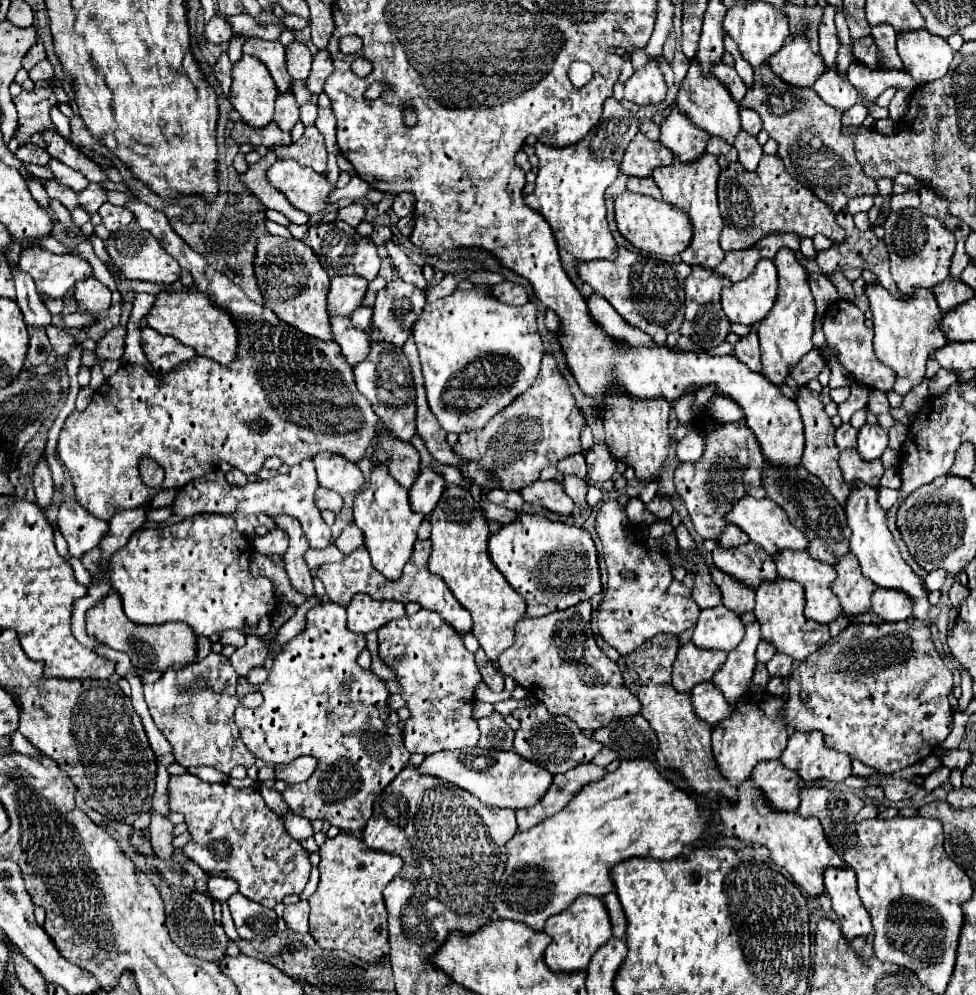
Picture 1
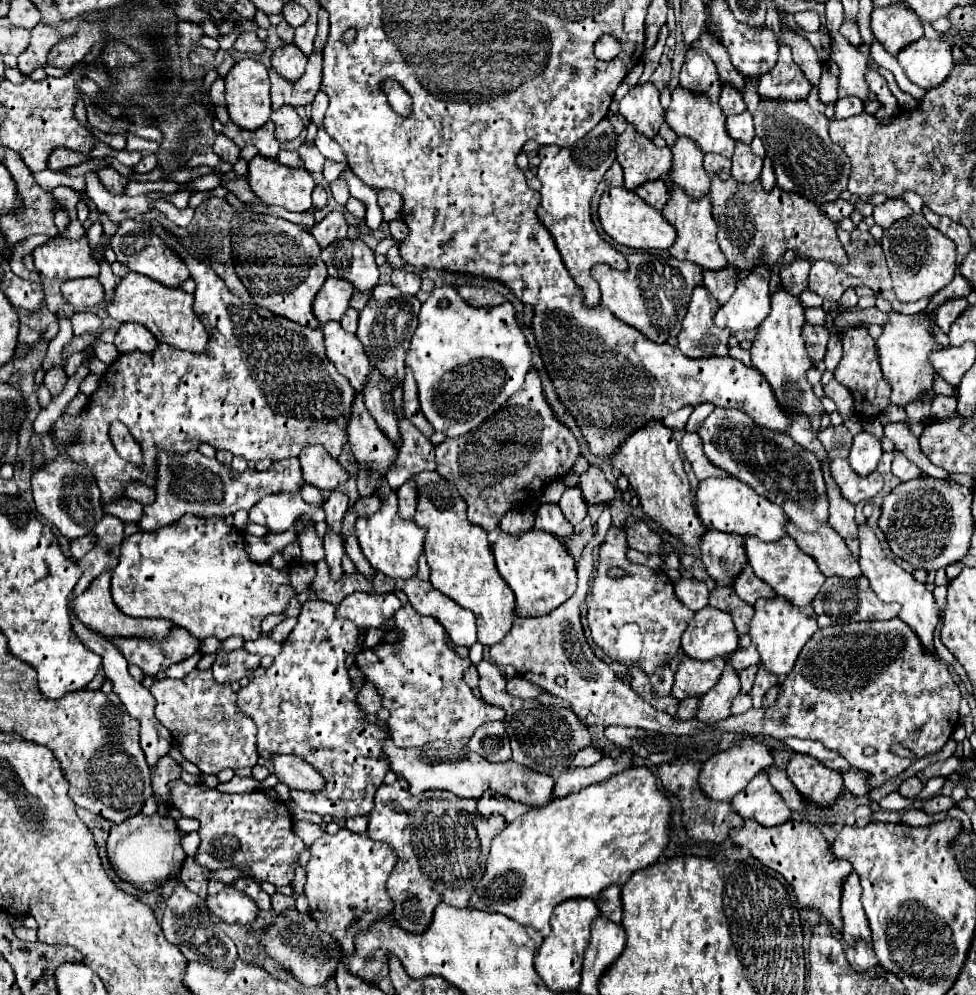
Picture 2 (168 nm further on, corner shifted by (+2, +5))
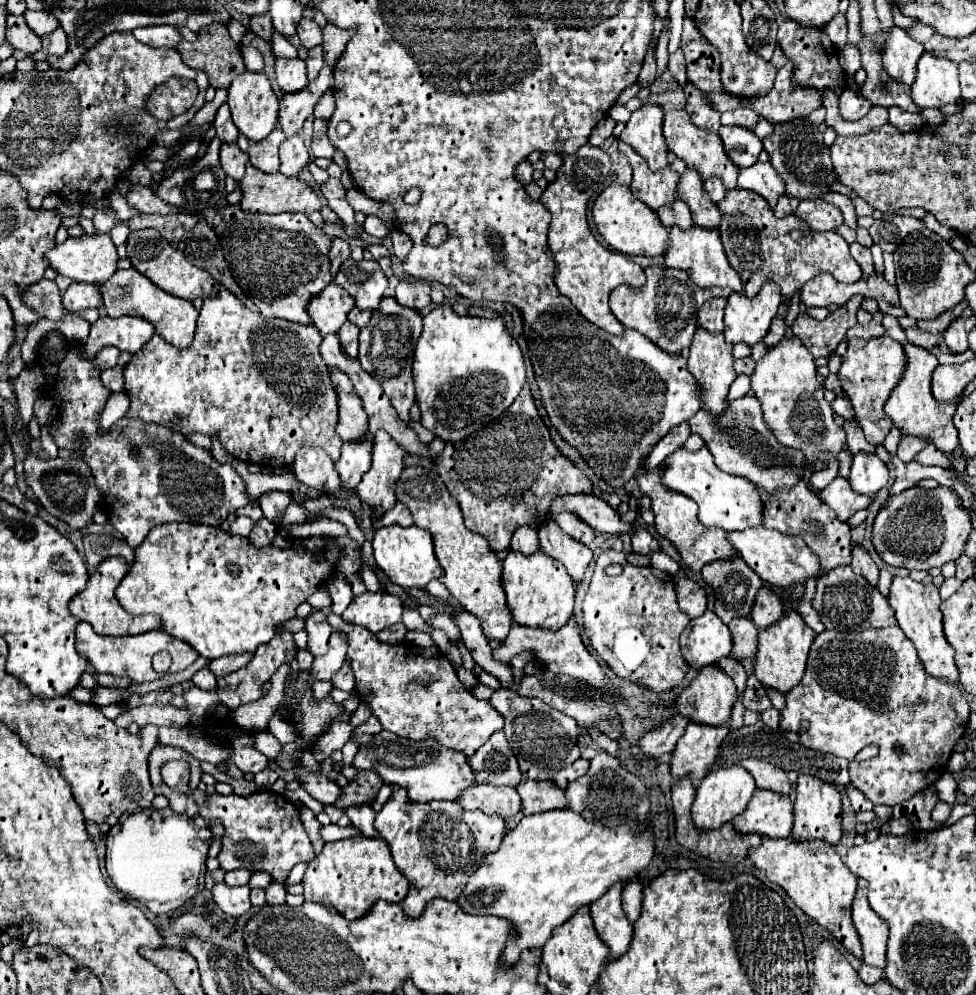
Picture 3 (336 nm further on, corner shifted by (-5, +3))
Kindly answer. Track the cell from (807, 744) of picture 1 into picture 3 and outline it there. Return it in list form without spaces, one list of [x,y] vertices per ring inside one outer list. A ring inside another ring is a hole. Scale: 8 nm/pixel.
[[[799,775],[797,781],[797,797],[795,797],[795,821],[791,837],[795,841],[807,839],[823,839],[829,845],[837,845],[841,841],[841,793],[813,775]]]

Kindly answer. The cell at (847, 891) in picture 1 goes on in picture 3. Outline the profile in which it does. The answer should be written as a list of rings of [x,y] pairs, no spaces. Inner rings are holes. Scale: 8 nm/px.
[[[859,879],[857,895],[853,901],[853,923],[863,943],[863,963],[877,965],[885,969],[885,949],[887,949],[887,923],[871,909],[867,901],[867,881]]]

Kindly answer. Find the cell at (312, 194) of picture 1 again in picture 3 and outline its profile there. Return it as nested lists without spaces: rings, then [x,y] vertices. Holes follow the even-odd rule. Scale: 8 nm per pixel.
[[[251,163],[245,165],[245,177],[239,181],[241,187],[241,203],[239,207],[243,211],[255,211],[255,213],[283,213],[283,211],[291,211],[291,213],[303,213],[307,215],[307,219],[315,225],[315,227],[323,227],[323,217],[319,213],[321,209],[321,199],[319,195],[309,189],[301,179],[283,179],[283,175],[279,173],[263,173],[255,167],[251,167]]]

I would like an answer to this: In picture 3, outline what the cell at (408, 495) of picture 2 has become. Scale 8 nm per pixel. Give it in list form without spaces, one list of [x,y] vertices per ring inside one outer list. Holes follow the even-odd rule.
[[[397,503],[391,511],[387,511],[387,515],[381,519],[381,521],[376,521],[372,524],[374,530],[385,525],[401,525],[401,527],[411,527],[413,525],[413,519],[411,519],[411,513],[407,511],[407,507],[403,507],[403,503]]]

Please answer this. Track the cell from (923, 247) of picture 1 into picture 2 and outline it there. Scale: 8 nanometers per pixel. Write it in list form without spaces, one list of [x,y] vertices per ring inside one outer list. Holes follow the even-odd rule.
[[[908,215],[900,221],[894,221],[882,239],[882,249],[890,267],[890,275],[894,281],[894,293],[900,301],[918,301],[926,295],[934,295],[948,281],[952,281],[956,271],[956,245],[944,233],[934,229],[924,215]]]

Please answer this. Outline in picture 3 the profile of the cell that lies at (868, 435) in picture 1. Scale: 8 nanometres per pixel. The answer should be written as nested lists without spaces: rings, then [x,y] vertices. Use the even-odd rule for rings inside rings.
[[[857,453],[853,457],[849,483],[855,493],[875,495],[879,489],[887,485],[887,479],[889,479],[889,469],[883,461],[879,461],[877,455]]]

